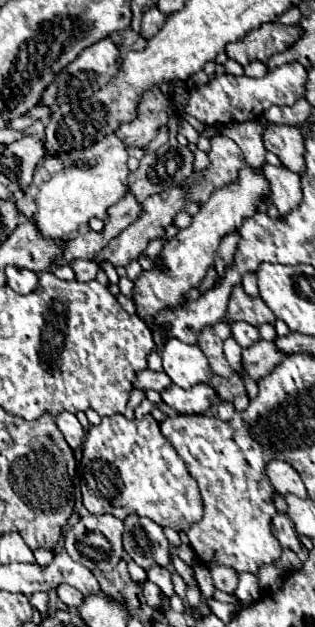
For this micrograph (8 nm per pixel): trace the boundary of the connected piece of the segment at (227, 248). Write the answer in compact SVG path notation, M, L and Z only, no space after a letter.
M232 232L232 234L226 234L226 238L222 240L220 248L218 248L218 254L216 254L216 274L218 274L218 280L224 276L224 270L232 264L234 260L234 254L236 254L236 248L238 248L238 240L240 240L240 234L238 232Z

